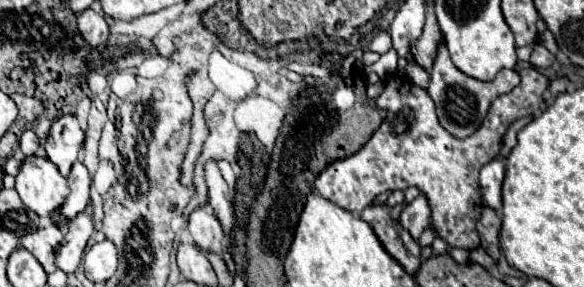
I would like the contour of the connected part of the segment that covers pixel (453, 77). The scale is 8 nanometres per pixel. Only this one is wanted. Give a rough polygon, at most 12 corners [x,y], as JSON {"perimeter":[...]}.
{"perimeter":[[442,44],[428,94],[454,138],[480,128],[492,100],[520,84],[516,70],[482,82]]}

